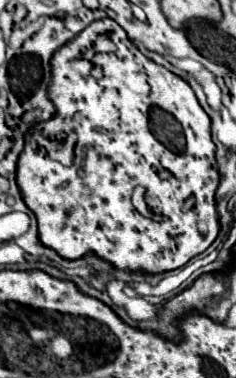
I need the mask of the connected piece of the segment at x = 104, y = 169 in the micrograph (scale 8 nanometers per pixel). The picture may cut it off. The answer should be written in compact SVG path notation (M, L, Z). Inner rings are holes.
M112 18L92 22L70 42L62 44L54 52L50 66L52 80L48 84L48 98L54 104L56 114L48 122L44 122L44 128L48 128L48 134L52 134L52 138L60 138L74 128L78 134L78 142L74 148L76 158L72 166L50 160L48 152L42 146L24 148L18 158L16 184L26 206L36 214L40 242L46 248L56 250L66 260L78 260L86 254L94 254L124 272L152 276L186 266L194 256L202 254L220 234L220 218L216 212L216 190L220 184L220 172L216 164L216 144L212 140L212 122L200 106L190 84L168 68L146 58L138 50L138 46L126 36L124 28L118 26ZM108 34L120 36L114 50L110 50L112 54L102 54L100 42L106 42ZM152 106L170 112L182 124L186 136L184 154L170 152L154 138L148 126L148 110ZM146 184L152 184L152 194L150 188L146 194L146 198L150 200L148 208L152 212L152 218L144 218L130 202L132 190ZM68 208L72 210L70 216L66 216Z

